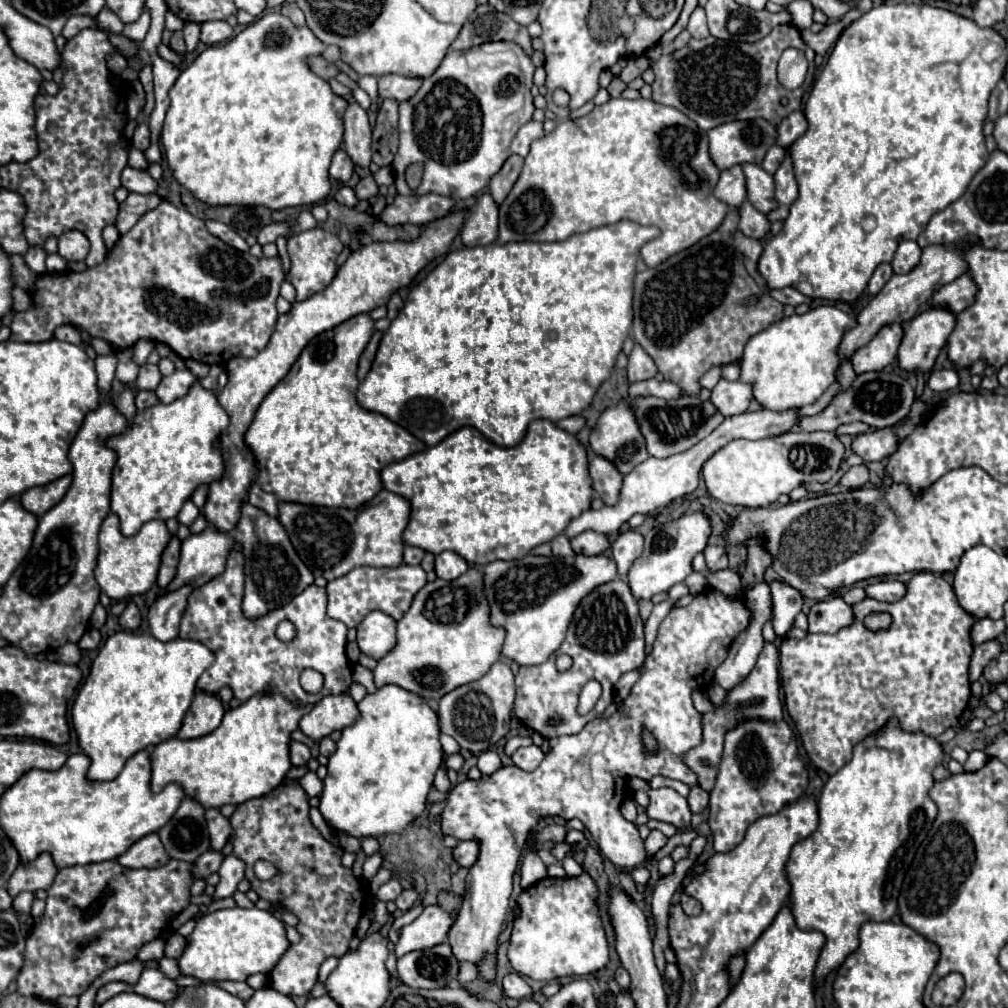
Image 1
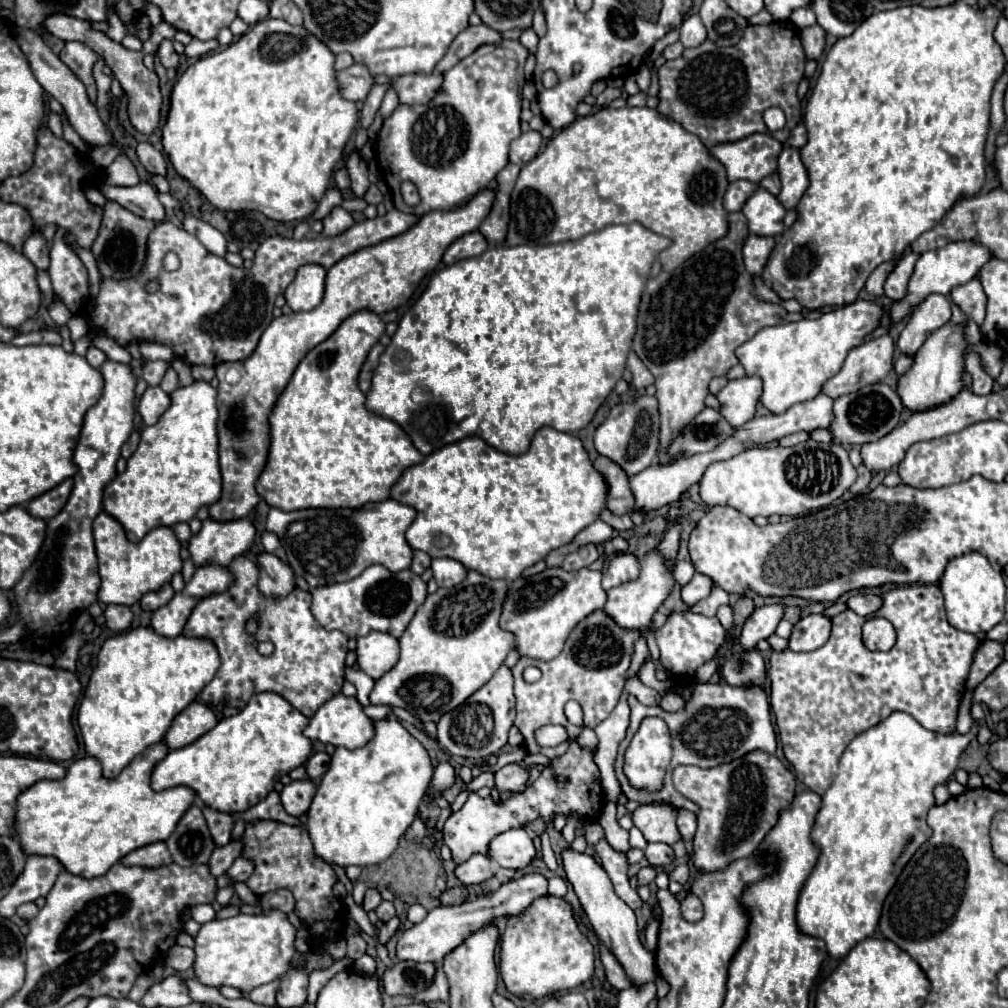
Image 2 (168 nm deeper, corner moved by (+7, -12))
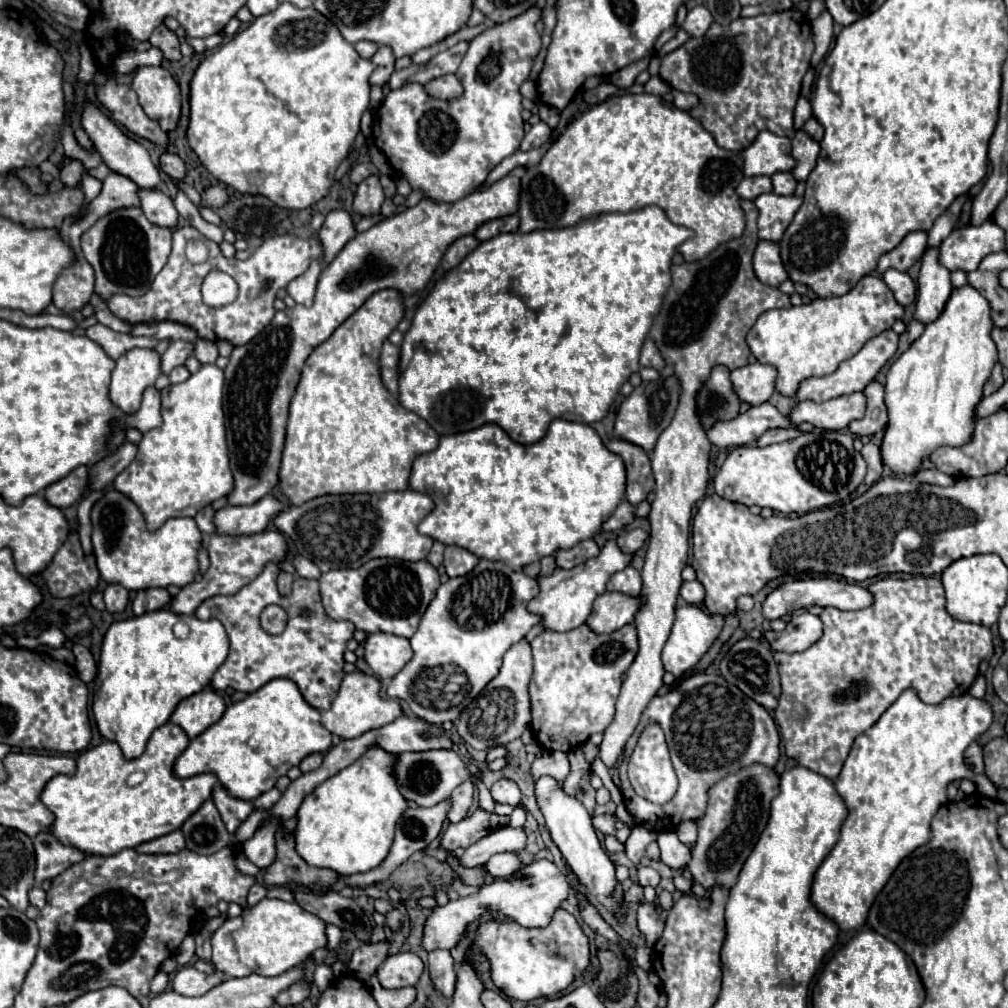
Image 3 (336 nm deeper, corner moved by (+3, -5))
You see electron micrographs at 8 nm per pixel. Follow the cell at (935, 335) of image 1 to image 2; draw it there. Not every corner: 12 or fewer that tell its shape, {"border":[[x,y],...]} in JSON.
{"border":[[928,294],[910,314],[898,348],[914,356],[950,320],[944,294]]}

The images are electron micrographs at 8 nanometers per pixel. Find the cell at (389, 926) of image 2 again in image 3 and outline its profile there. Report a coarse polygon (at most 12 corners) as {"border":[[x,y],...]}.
{"border":[[388,941],[362,943],[348,969],[368,983],[386,959]]}

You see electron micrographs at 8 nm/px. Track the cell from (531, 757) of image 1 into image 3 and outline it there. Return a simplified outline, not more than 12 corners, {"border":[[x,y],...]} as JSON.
{"border":[[500,779],[490,789],[494,801],[518,805],[520,789],[512,779]]}

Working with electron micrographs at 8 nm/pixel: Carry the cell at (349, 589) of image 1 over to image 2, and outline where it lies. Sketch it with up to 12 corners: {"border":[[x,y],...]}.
{"border":[[376,564],[312,588],[322,628],[400,638],[426,600],[412,570]]}

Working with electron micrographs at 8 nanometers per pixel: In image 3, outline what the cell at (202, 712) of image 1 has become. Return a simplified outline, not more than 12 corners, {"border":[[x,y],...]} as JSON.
{"border":[[214,689],[182,699],[170,721],[190,739],[226,711]]}

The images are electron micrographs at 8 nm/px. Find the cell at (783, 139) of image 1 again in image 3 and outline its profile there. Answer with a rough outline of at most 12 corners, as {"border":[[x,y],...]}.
{"border":[[814,117],[804,123],[802,131],[814,141],[822,139],[822,125]]}

